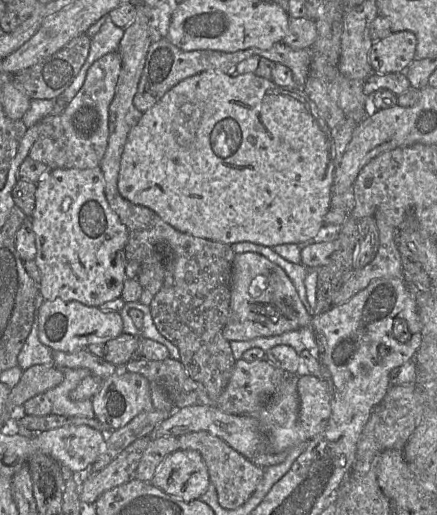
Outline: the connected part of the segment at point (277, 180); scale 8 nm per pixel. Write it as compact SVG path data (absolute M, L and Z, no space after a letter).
M204 71L181 80L172 88L170 88L153 106L142 112L140 120L135 126L130 129L120 159L120 167L117 179L117 187L120 195L133 204L148 207L149 209L154 211L163 221L171 225L174 229L195 237L209 239L228 245L247 241L271 248L282 244L305 245L311 242L317 236L320 229L324 226L324 217L330 208L331 187L333 184L334 173L334 148L332 143L331 129L327 126L326 122L324 122L323 125L322 120L319 120L318 123L317 119L313 118L315 105L311 104L313 102L309 100L308 96L303 91L301 91L301 89L303 88L286 89L280 87L272 80L260 77L255 73L245 73L233 76L221 71Z

